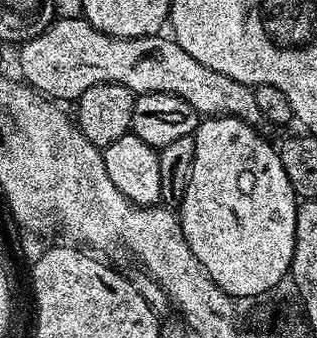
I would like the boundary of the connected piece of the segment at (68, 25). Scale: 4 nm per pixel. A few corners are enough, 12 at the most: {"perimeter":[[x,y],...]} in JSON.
{"perimeter":[[57,18],[20,43],[50,100],[95,84],[179,96],[199,116],[262,121],[254,87],[172,37],[116,38]]}

